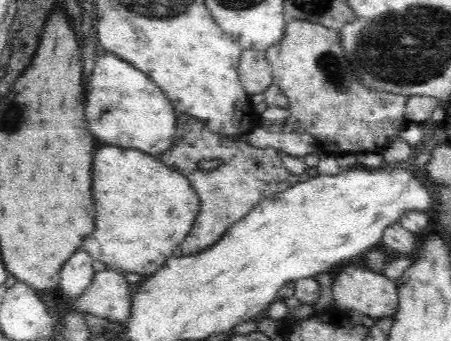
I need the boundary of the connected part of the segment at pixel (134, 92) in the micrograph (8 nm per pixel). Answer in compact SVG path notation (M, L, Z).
M114 53L96 55L94 68L88 78L86 92L86 120L90 132L106 144L158 154L172 147L176 128L176 110L164 92L147 74L134 68L128 61Z

